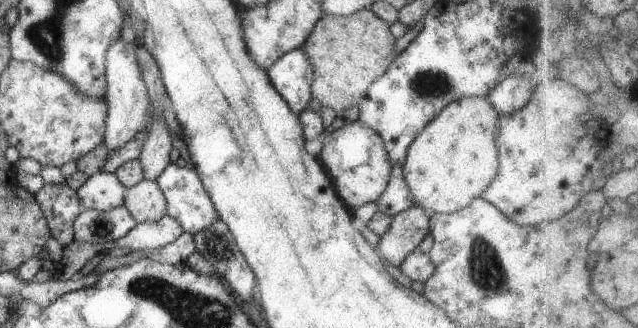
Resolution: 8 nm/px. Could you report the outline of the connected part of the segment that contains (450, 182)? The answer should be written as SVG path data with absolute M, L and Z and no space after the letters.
M462 97L461 99L451 102L448 106L445 106L442 109L442 112L440 112L434 120L431 120L430 124L428 124L428 126L426 126L426 128L424 128L424 130L414 138L414 142L412 142L412 144L410 144L410 148L408 148L406 160L404 160L403 175L406 180L406 184L408 184L408 188L410 188L410 194L412 194L415 204L422 206L422 208L428 212L428 215L452 214L452 212L458 212L458 209L470 204L470 202L476 197L480 197L482 192L490 186L490 183L498 174L499 167L499 150L497 146L498 117L499 114L494 110L494 107L490 104L490 101L487 98Z

